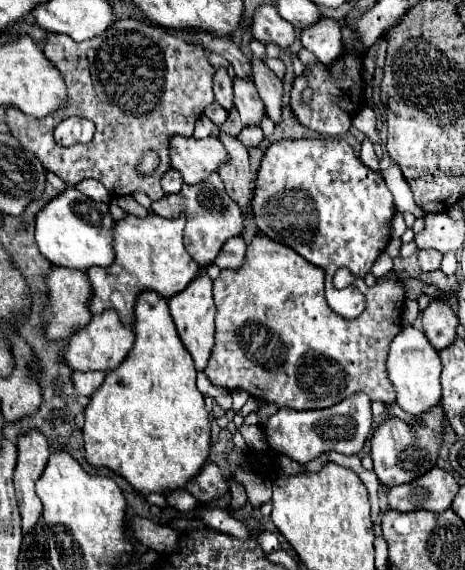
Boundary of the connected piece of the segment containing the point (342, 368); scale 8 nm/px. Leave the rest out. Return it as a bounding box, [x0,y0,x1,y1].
[204,235,404,409]

